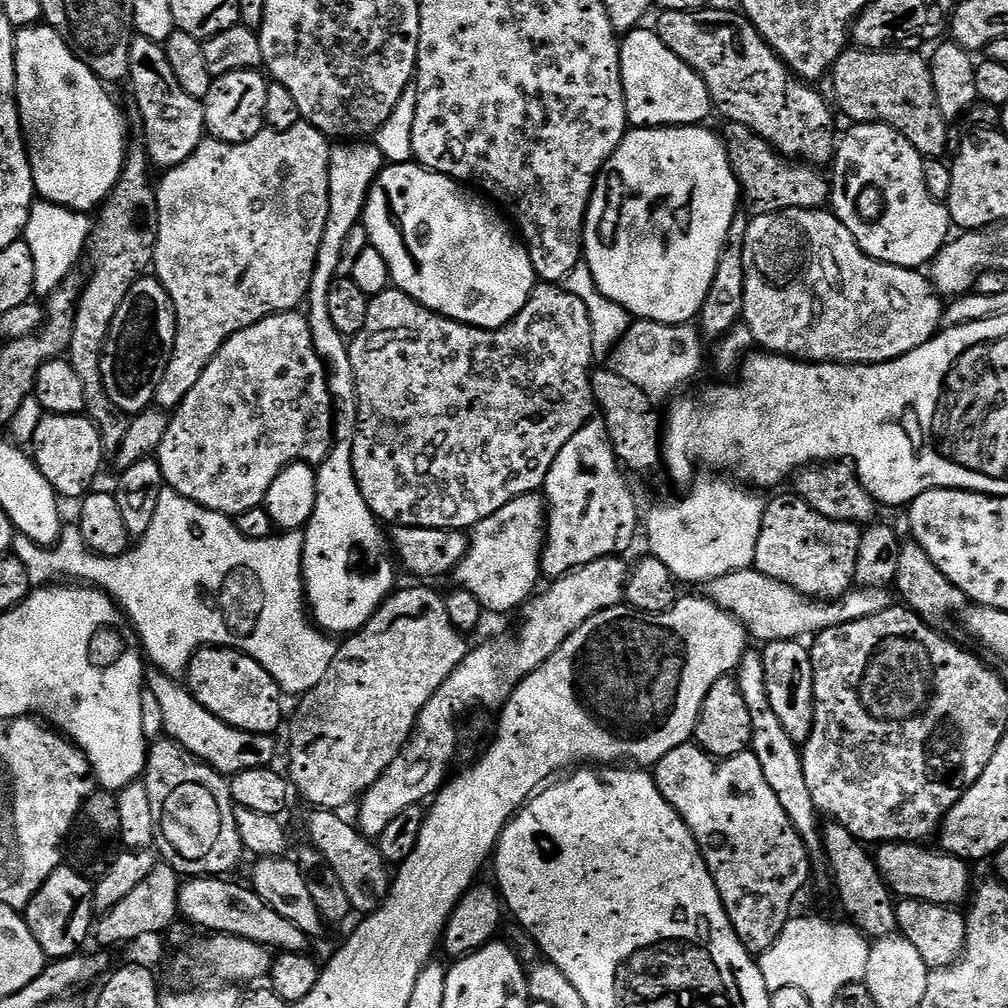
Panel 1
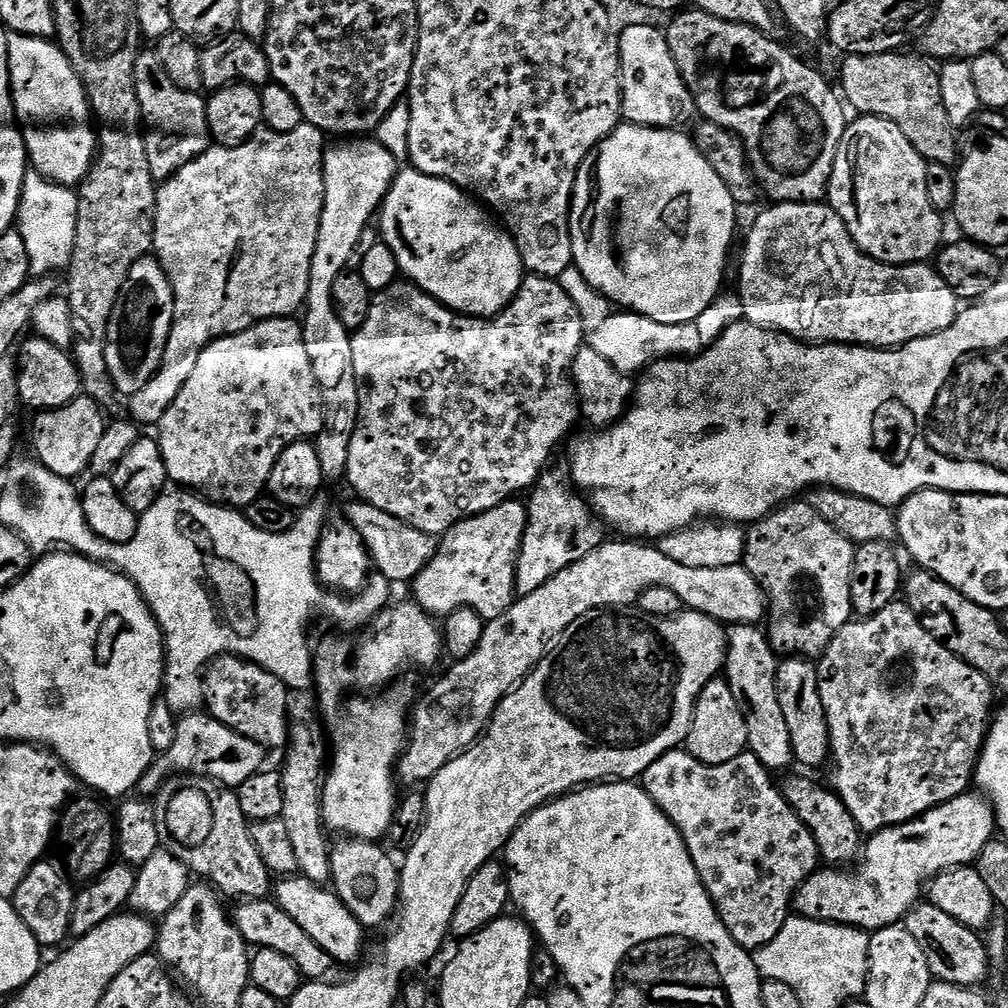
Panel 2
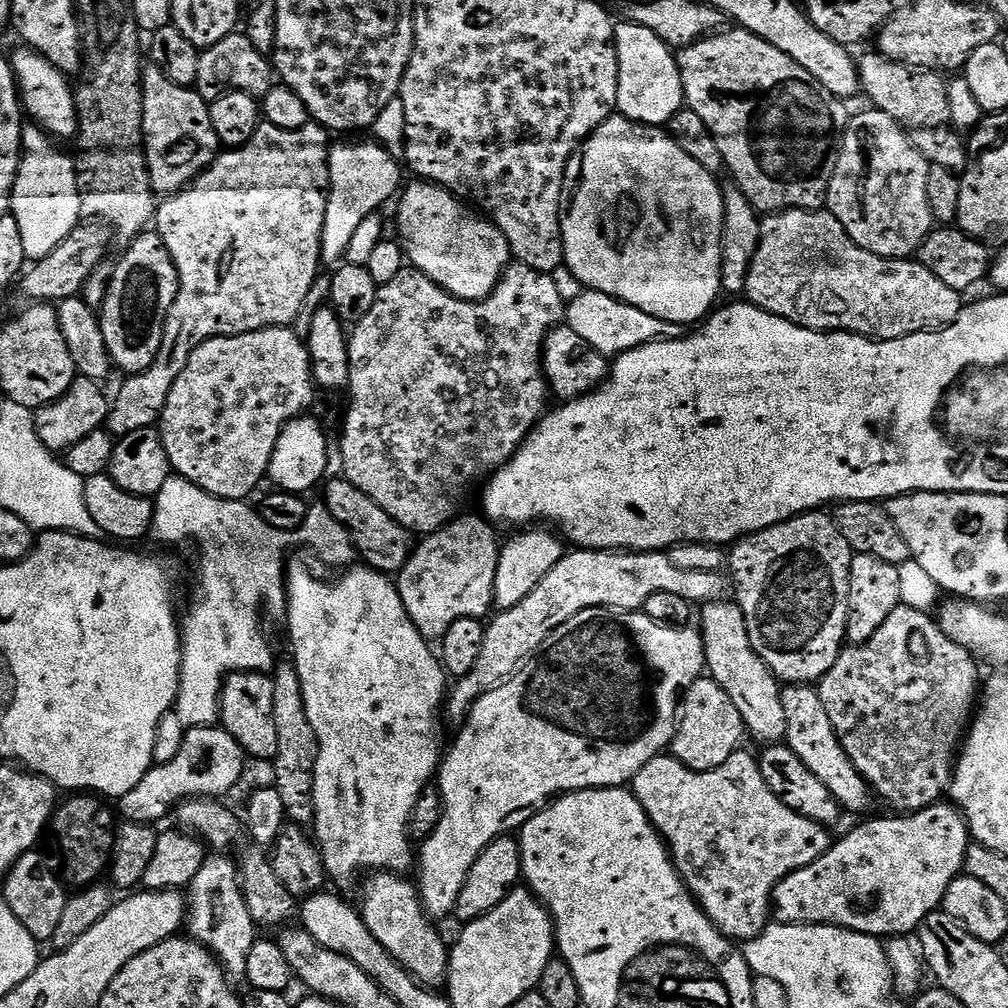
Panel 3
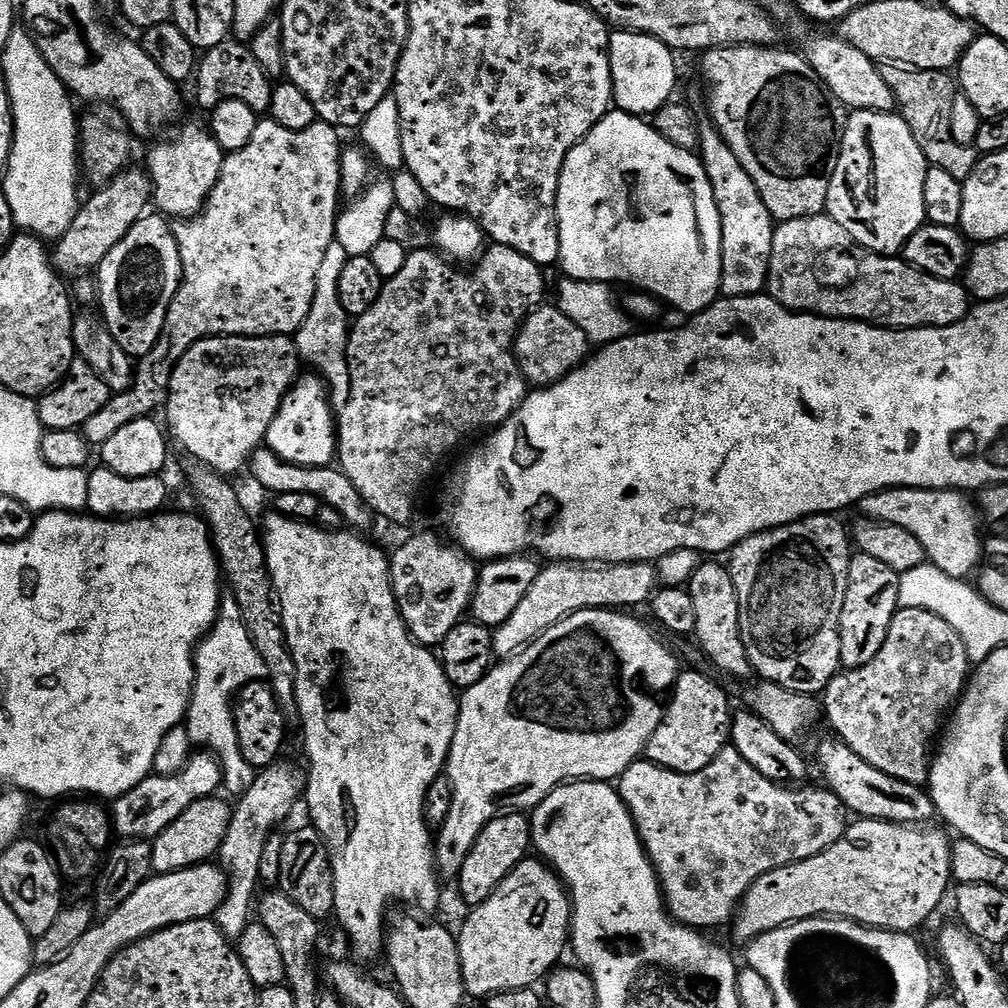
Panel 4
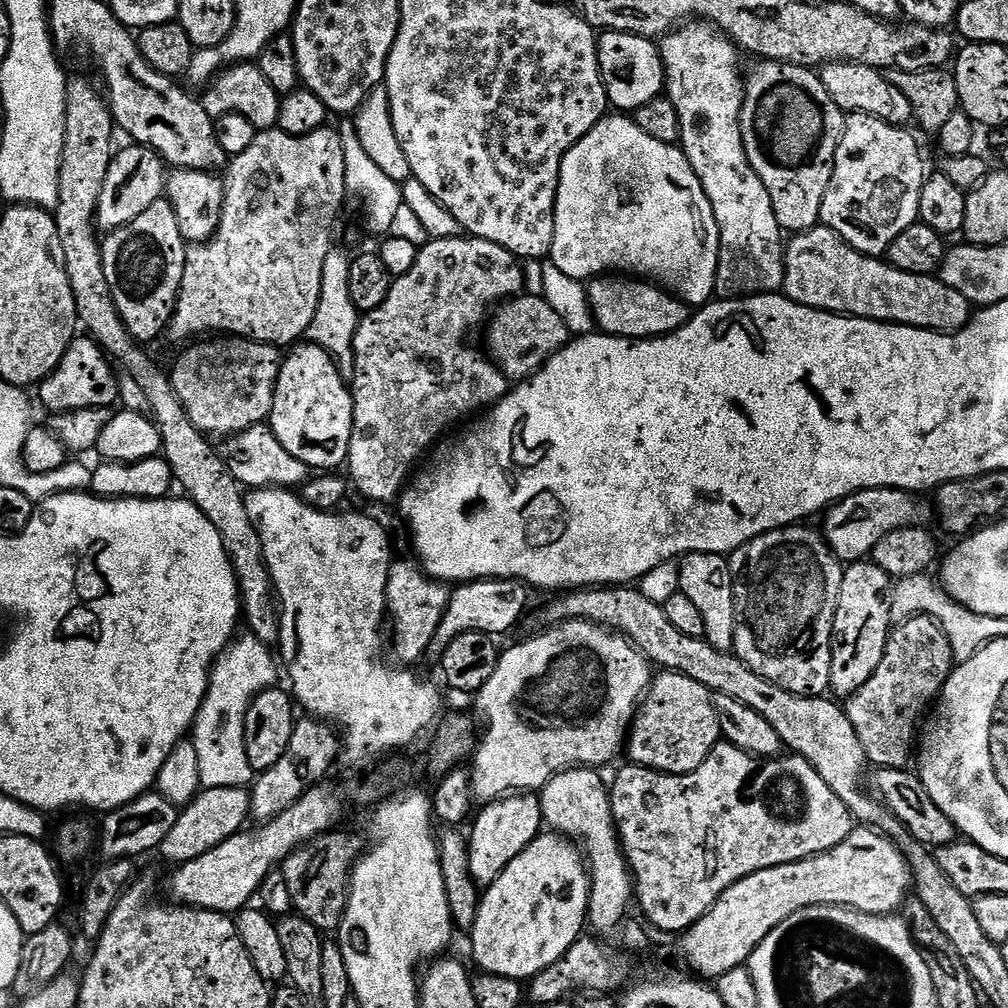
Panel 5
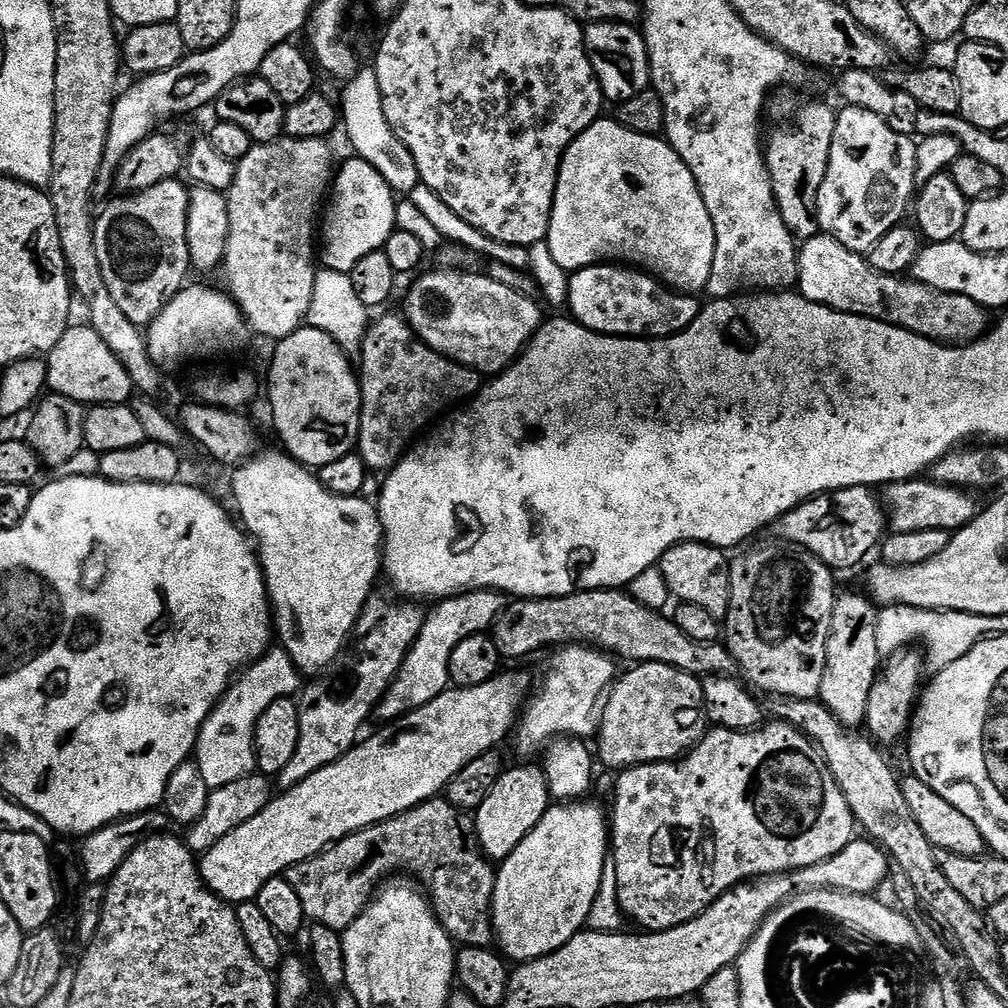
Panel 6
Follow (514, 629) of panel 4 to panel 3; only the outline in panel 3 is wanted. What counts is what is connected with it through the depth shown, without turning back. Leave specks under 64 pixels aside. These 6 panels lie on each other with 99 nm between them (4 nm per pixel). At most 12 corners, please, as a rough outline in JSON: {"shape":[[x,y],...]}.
{"shape":[[572,550],[487,621],[482,654],[451,685],[463,721],[574,614],[639,612],[654,594],[725,599],[723,571],[662,552]]}

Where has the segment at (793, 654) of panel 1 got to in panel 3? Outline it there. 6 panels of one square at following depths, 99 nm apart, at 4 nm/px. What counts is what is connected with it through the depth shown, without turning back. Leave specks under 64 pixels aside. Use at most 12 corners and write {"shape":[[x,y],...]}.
{"shape":[[815,687],[782,691],[784,740],[841,809],[864,812],[868,783]]}

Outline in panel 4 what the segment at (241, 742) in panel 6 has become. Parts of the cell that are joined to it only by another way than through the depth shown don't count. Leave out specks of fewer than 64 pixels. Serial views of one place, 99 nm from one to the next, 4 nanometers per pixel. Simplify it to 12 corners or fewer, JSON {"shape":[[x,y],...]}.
{"shape":[[238,602],[194,657],[186,727],[233,797],[254,786],[234,701],[267,677]]}

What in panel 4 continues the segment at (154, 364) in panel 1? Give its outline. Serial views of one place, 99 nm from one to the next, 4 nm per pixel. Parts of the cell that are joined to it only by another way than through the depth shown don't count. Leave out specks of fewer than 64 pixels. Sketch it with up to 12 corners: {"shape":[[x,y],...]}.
{"shape":[[141,216],[106,254],[98,308],[150,354],[184,279],[173,225]]}

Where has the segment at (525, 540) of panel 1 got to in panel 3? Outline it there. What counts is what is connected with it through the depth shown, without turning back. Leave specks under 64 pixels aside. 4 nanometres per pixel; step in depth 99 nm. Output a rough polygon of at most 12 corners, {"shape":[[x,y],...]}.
{"shape":[[487,519],[429,532],[398,574],[439,641],[494,608],[502,540]]}

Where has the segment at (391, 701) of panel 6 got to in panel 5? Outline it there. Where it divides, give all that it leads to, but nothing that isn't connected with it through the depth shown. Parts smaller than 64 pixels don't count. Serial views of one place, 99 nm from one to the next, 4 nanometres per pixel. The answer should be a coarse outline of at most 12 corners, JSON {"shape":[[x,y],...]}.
{"shape":[[518,580],[453,587],[431,651],[459,635],[500,638],[523,618],[529,589]]}

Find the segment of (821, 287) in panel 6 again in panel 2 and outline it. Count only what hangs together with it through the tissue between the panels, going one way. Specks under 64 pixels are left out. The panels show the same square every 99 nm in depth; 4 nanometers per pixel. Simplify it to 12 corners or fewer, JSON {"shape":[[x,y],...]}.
{"shape":[[773,203],[740,260],[747,323],[901,348],[946,330],[927,263],[860,251],[827,203]]}

